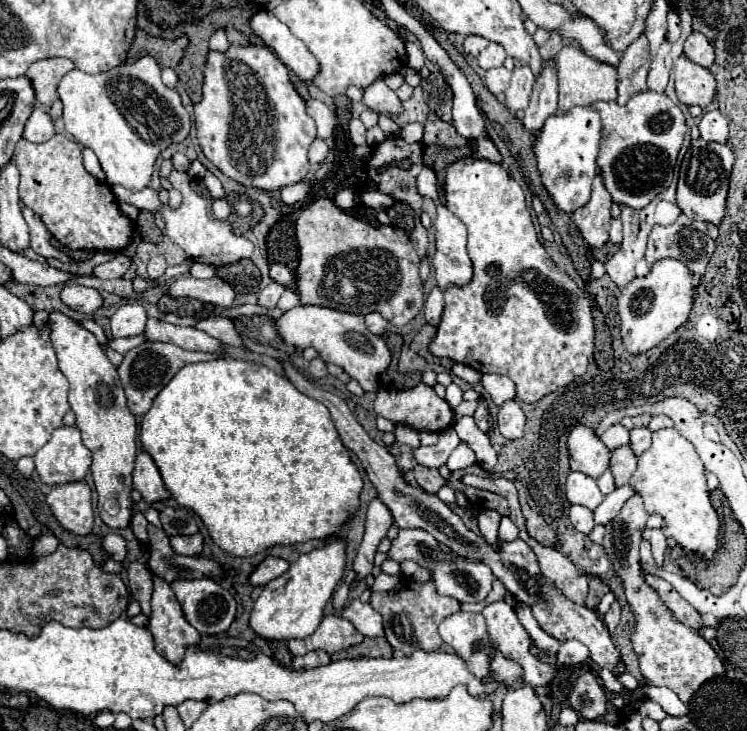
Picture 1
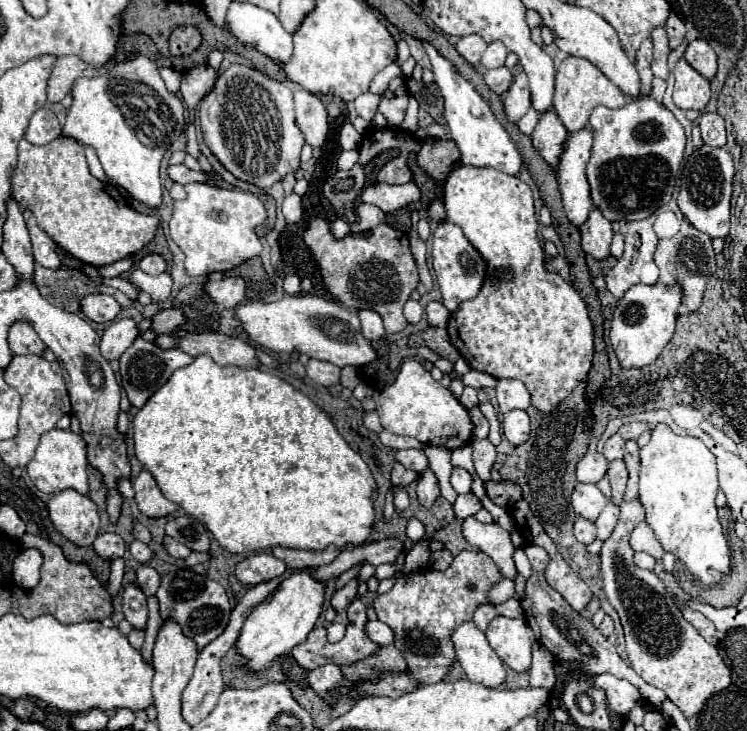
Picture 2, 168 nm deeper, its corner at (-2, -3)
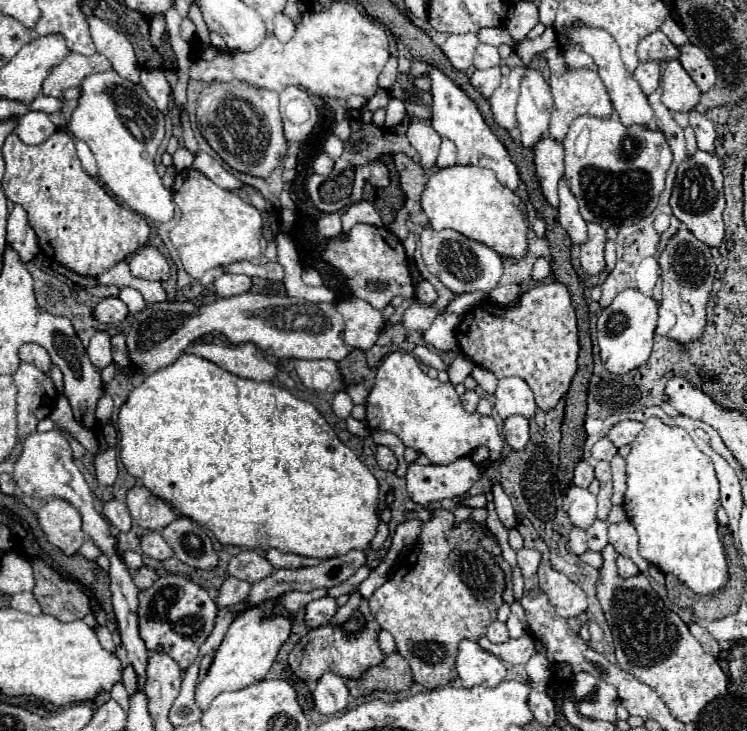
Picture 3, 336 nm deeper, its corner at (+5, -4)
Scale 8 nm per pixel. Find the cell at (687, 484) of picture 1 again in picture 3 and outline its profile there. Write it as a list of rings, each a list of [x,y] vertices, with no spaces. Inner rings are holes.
[[[648,418],[644,422],[644,430],[636,436],[632,450],[626,456],[626,482],[628,490],[624,496],[624,510],[638,530],[640,554],[664,574],[672,572],[678,576],[696,594],[712,594],[720,590],[728,582],[728,568],[716,522],[716,508],[720,504],[718,480],[712,460],[698,450],[690,434],[682,428],[666,426],[658,418]]]

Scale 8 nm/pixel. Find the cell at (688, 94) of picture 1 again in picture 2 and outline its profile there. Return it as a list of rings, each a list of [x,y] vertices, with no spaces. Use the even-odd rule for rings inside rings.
[[[679,59],[679,63],[673,69],[675,75],[675,89],[673,89],[673,103],[679,109],[705,109],[705,105],[711,99],[711,87],[709,81],[699,75],[685,59]]]

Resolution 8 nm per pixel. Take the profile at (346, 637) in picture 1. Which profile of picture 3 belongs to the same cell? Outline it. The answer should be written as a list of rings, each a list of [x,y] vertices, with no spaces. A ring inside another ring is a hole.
[[[320,626],[310,630],[290,652],[288,662],[290,668],[298,678],[304,682],[316,682],[324,672],[336,672],[342,678],[356,678],[362,676],[368,668],[380,664],[384,658],[382,650],[378,648],[378,634],[370,628],[360,628],[352,634],[346,634],[338,626]]]

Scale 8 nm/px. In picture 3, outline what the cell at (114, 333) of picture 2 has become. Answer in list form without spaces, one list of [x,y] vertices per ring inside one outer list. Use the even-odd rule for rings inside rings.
[[[100,330],[92,336],[90,344],[88,344],[88,356],[92,360],[92,364],[96,368],[106,368],[108,364],[112,364],[112,344],[110,344],[110,334]]]

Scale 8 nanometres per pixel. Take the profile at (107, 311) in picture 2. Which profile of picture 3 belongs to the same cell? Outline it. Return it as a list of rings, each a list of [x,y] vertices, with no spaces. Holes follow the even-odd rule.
[[[104,298],[94,310],[92,310],[94,318],[98,322],[104,322],[104,324],[110,324],[110,322],[120,322],[126,318],[128,314],[128,308],[126,304],[120,300],[120,298]]]

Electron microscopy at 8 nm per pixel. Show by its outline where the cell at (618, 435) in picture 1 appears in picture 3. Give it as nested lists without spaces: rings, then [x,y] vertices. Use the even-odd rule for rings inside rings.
[[[602,438],[594,444],[592,448],[592,458],[594,460],[612,460],[614,454],[618,452],[618,448],[608,440],[608,438]]]

